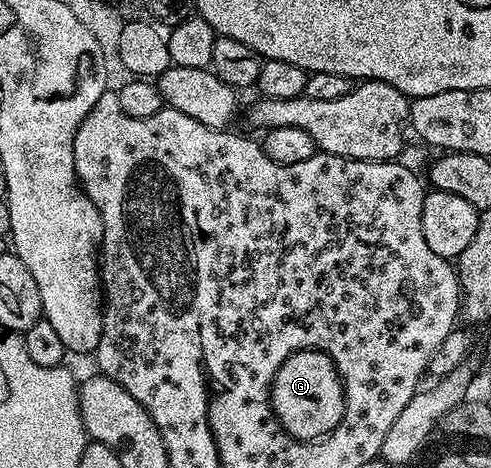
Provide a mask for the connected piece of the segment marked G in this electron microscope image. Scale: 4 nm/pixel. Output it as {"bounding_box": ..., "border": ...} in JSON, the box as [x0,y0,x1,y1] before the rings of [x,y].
{"bounding_box":[270,348,346,442],"border":[[[310,348],[286,358],[270,385],[270,408],[279,428],[294,439],[313,442],[333,432],[343,419],[346,400],[342,380],[330,356]]]}

